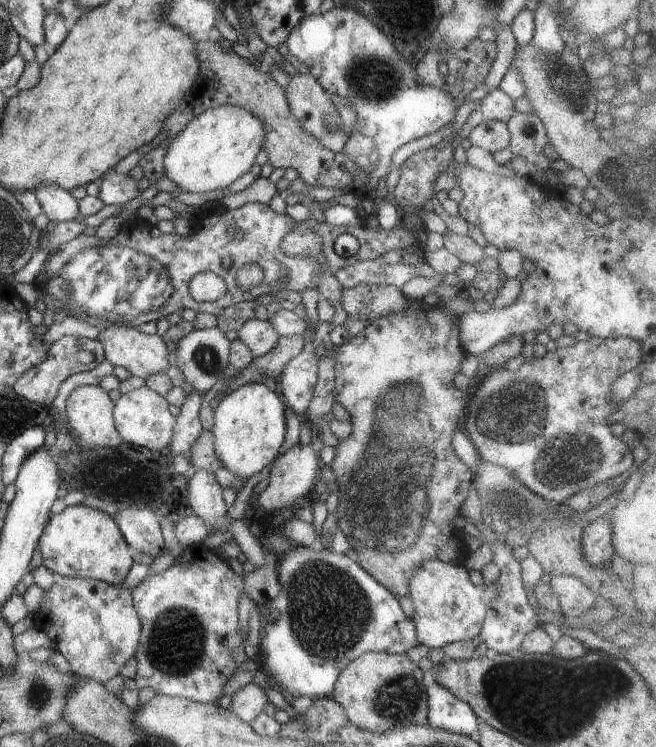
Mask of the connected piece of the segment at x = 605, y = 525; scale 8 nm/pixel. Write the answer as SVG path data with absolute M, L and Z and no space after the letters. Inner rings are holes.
M602 515L591 523L585 523L582 542L583 553L592 566L608 564L615 553L611 518Z

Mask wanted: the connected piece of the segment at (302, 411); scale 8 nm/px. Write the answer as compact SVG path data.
M302 351L292 357L284 367L280 377L280 392L284 402L303 419L307 419L307 408L313 397L314 387L319 373L319 360L312 352Z

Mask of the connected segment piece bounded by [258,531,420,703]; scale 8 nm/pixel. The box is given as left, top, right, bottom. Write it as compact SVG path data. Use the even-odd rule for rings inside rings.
M270 532L266 533L264 537L258 539L261 545L266 548L266 550L273 550L274 554L277 556L277 563L275 568L275 573L278 582L280 582L280 594L275 596L268 604L263 604L263 618L262 618L262 628L260 628L261 635L261 645L260 645L260 668L267 675L267 677L274 676L281 686L276 686L280 692L283 691L286 701L292 700L292 698L300 695L307 696L311 699L316 697L330 697L337 681L338 675L352 660L359 657L361 654L367 653L368 651L378 651L381 653L388 653L391 655L404 655L415 646L419 646L419 640L417 639L417 632L415 629L414 621L406 616L402 608L400 607L400 602L398 597L394 596L387 588L384 588L377 580L374 580L372 576L368 574L359 564L357 564L348 554L344 551L339 551L335 547L327 549L321 546L315 547L303 547L300 545L293 545L288 543L285 545L285 538L282 536L282 532ZM272 612L278 612L279 617L277 620L271 619Z

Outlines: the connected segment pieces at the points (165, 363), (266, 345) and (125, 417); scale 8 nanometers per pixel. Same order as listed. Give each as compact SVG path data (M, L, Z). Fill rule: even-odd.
M126 323L123 326L109 324L102 331L99 341L103 344L105 358L114 366L122 366L132 376L138 376L138 378L143 378L145 381L150 379L152 375L165 373L173 365L168 347L162 337L157 334L145 335L136 328L128 328Z
M250 319L238 331L240 339L256 357L269 353L279 341L279 334L270 321Z
M146 385L129 393L122 393L120 398L114 401L113 417L116 430L123 442L152 452L166 448L172 440L177 419L170 413L168 406L170 404L166 397L160 396Z

